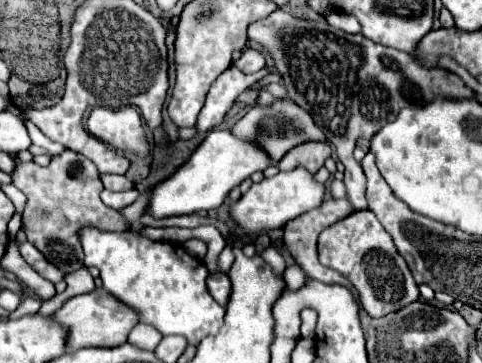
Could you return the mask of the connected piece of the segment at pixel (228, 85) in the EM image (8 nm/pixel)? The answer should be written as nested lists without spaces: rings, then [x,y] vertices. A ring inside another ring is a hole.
[[[229,66],[213,84],[207,94],[205,106],[199,114],[199,120],[195,124],[197,132],[209,132],[211,128],[219,126],[225,118],[225,114],[235,104],[237,96],[251,88],[257,82],[255,74],[243,74],[237,66]]]

